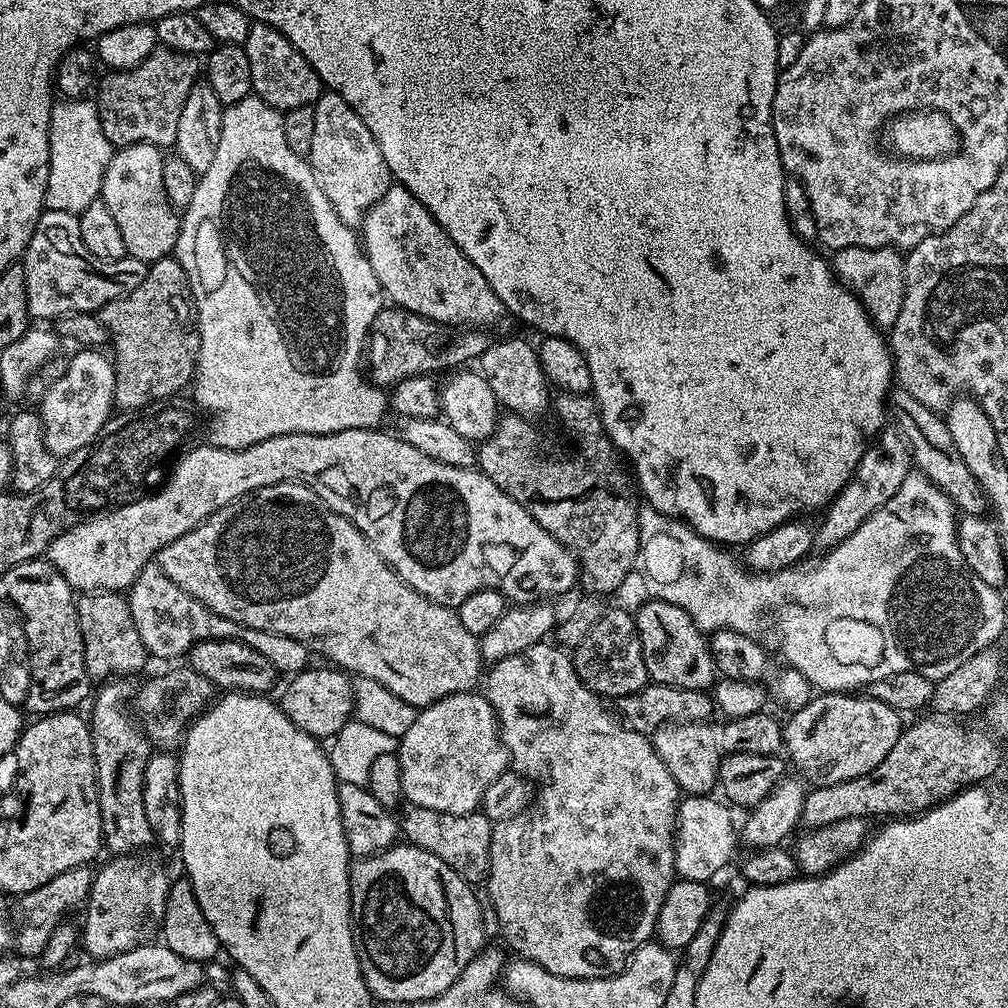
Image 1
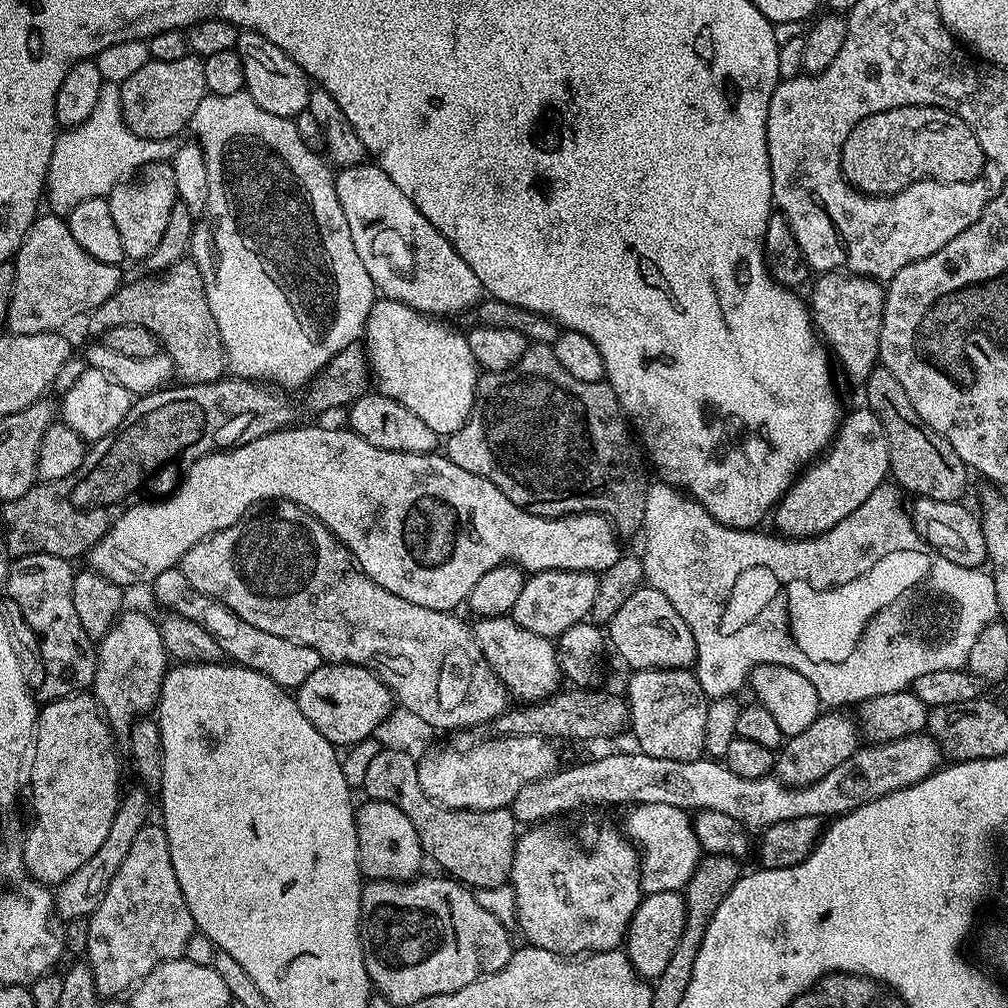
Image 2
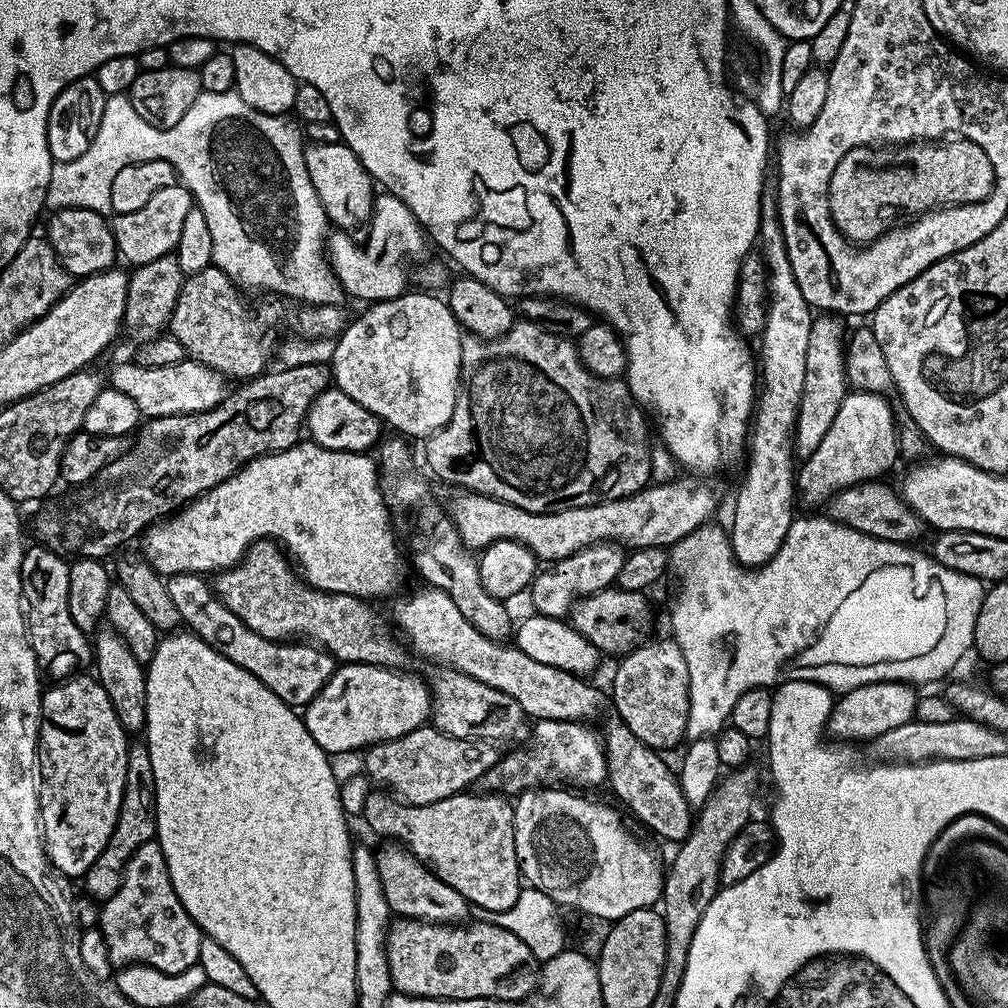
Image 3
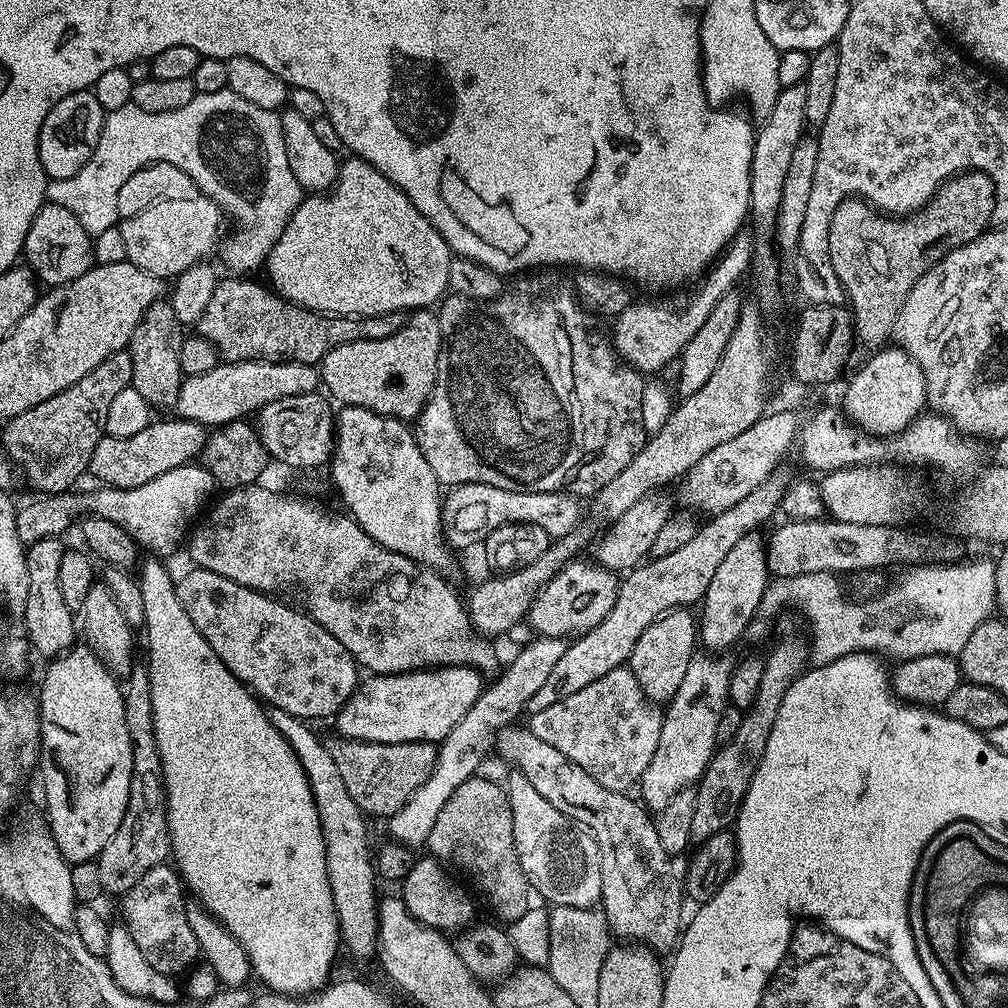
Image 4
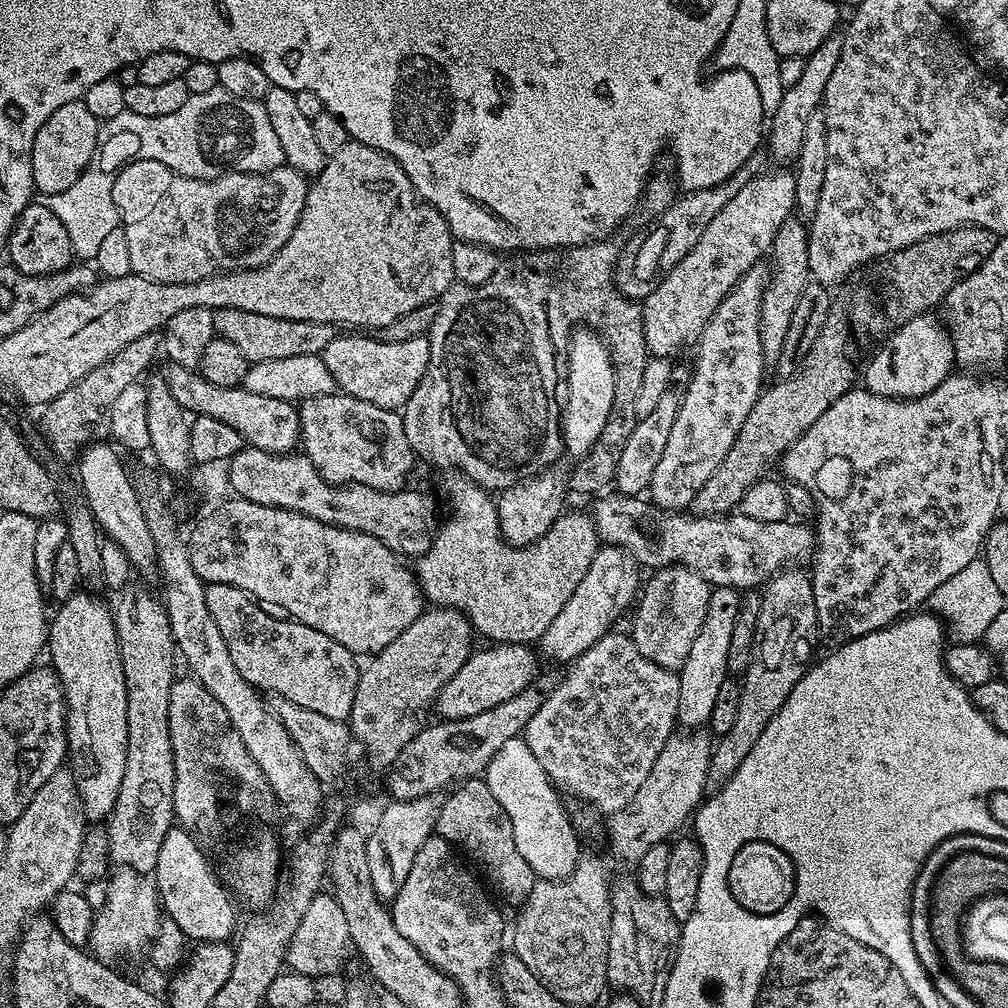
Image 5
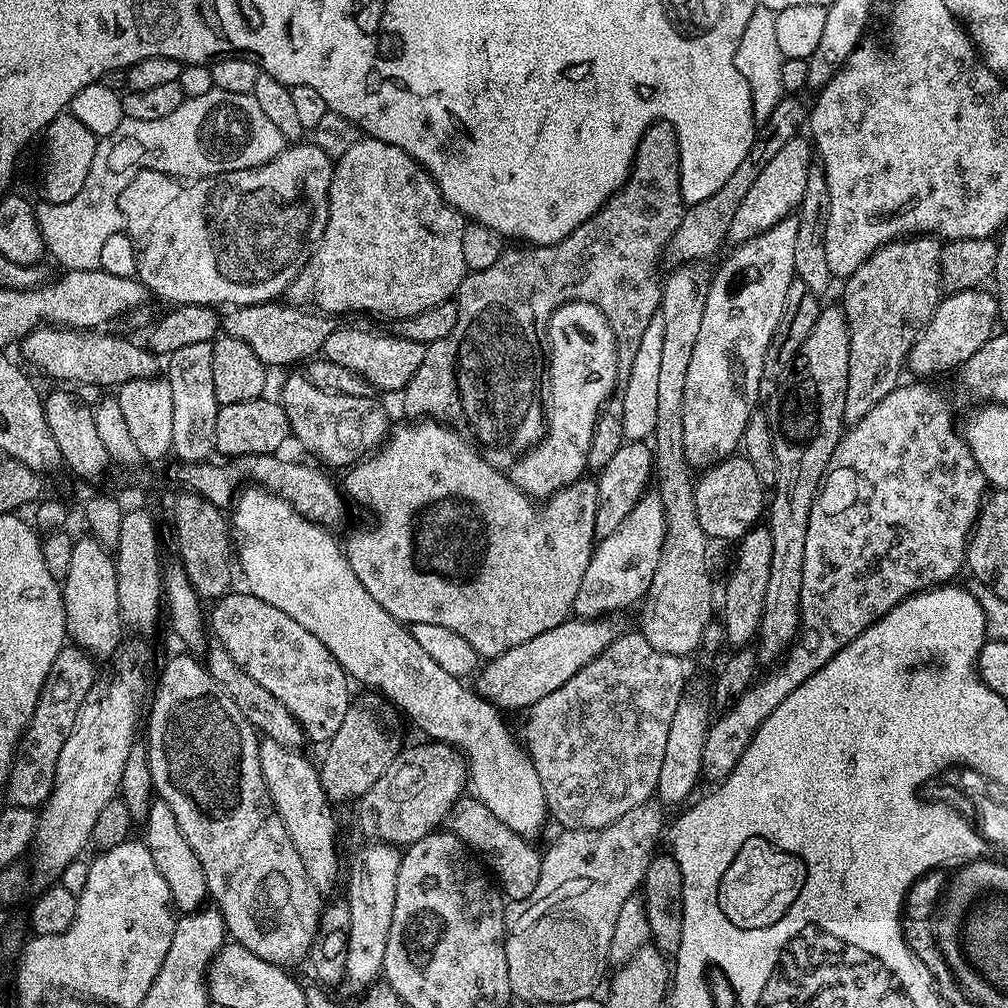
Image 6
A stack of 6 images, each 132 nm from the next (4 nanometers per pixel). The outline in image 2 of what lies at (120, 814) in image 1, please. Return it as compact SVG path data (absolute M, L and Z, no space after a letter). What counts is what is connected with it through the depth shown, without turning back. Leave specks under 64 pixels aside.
M121 611L110 626L110 630L98 642L96 648L96 669L90 685L91 695L96 697L96 703L102 709L102 715L108 722L108 727L116 734L127 734L132 725L145 714L151 713L160 702L160 691L164 675L170 667L170 657L166 646L162 646L160 625L151 620L144 612Z

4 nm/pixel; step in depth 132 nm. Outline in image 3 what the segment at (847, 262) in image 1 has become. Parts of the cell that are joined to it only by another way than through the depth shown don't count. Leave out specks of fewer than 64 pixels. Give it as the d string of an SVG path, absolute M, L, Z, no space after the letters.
M820 314L812 322L810 346L806 346L806 382L796 423L796 454L800 458L806 458L818 450L822 438L826 438L826 430L830 430L830 425L850 391L844 365L846 331L843 323L845 321L836 314Z

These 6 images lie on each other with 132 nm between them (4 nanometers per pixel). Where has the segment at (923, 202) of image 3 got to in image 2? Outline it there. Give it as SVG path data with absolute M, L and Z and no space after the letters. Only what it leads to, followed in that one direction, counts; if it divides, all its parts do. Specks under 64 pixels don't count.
M898 106L894 110L882 110L878 114L870 114L854 125L850 130L850 134L846 138L846 142L842 146L840 169L842 170L844 179L847 180L857 192L864 192L867 196L892 196L896 192L903 190L906 186L910 186L919 180L938 180L942 184L976 180L984 171L984 161L982 146L974 134L974 130L970 130L970 126L966 126L966 122L961 116L955 116L954 113L947 112L945 108L936 108L934 106Z

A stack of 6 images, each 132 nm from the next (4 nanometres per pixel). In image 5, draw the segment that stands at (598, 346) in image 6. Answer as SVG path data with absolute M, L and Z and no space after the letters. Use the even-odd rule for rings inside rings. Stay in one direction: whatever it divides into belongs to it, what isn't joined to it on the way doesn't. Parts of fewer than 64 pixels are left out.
M580 326L568 337L568 351L566 353L566 388L568 393L562 396L562 444L572 458L588 455L588 451L594 446L594 442L602 434L602 426L610 418L610 410L616 393L616 375L612 359L608 353L608 347L595 332L587 327ZM553 466L544 469L537 476L503 489L495 497L495 502L498 526L502 530L504 541L516 548L538 542L538 538L542 538L565 511L564 491L567 493L569 488L570 480L566 472L560 466Z

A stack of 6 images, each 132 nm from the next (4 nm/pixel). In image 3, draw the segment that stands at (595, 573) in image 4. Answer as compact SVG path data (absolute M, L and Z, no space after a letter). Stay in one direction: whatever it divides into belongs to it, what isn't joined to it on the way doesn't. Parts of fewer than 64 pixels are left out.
M613 586L578 600L570 613L570 623L601 653L627 654L633 648L645 643L649 635L647 632L652 628L652 608L648 605L648 598L645 593L622 590L619 586Z

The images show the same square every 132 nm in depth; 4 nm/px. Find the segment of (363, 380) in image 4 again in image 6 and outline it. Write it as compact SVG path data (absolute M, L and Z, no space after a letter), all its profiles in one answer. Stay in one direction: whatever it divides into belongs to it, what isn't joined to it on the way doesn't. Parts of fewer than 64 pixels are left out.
M337 326L334 334L326 338L324 343L323 359L338 362L338 366L346 366L362 374L373 389L384 392L399 393L414 378L414 370L422 366L425 345L410 342L406 338L395 334L387 336L384 332L371 332L368 328L344 328Z

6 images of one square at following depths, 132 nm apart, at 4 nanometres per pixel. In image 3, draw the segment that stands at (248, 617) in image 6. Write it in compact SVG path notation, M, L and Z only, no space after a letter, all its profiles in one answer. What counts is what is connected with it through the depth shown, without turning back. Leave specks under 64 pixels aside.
M179 572L167 577L170 598L178 606L181 621L197 636L201 636L214 650L221 652L230 662L250 670L258 682L270 686L282 702L293 706L307 706L326 686L328 679L336 671L338 664L332 653L311 642L285 642L271 640L246 626L224 605L216 595L213 585L208 584L198 572Z

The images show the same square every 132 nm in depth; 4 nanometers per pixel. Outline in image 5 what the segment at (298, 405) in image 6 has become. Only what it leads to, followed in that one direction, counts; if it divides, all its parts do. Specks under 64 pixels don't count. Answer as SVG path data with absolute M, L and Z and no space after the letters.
M343 394L310 398L299 405L298 411L303 455L307 456L326 482L361 484L379 492L394 492L405 487L404 479L412 468L414 453L410 442L406 442L404 418L399 411L374 406L370 402L362 402Z

